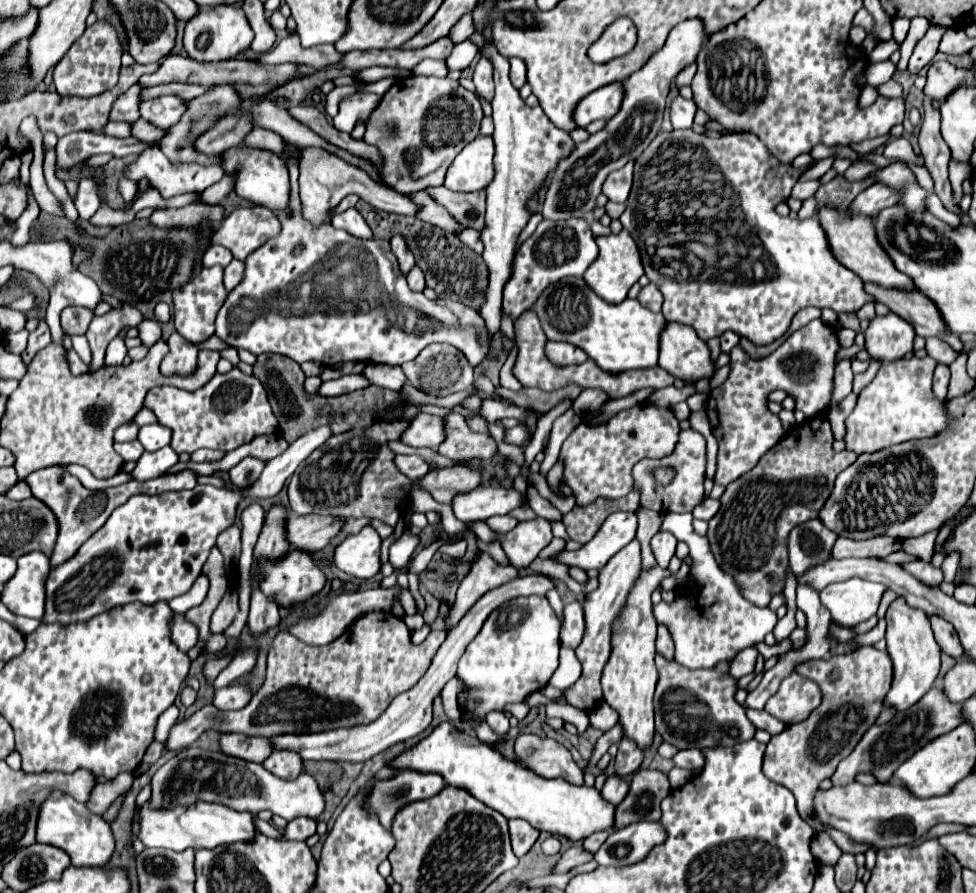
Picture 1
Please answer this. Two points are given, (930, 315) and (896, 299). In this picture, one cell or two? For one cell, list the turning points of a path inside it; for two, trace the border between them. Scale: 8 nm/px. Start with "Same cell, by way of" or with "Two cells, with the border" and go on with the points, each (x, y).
Same cell, by way of (913, 309)

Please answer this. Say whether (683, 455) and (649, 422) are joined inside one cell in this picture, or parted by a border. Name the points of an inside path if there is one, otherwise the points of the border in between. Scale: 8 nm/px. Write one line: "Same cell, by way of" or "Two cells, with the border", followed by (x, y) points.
Two cells, with the border (633, 491), (632, 468), (645, 457), (658, 460), (670, 456), (676, 449), (681, 431)

